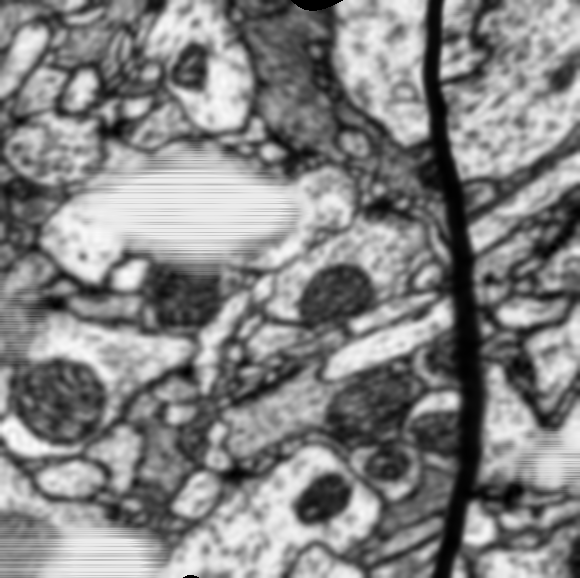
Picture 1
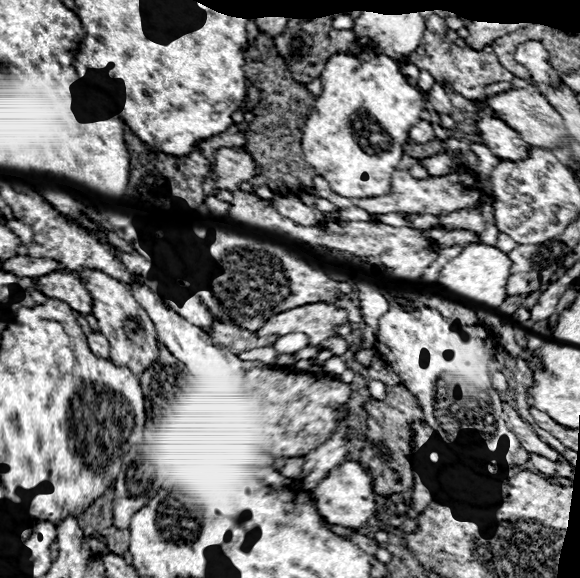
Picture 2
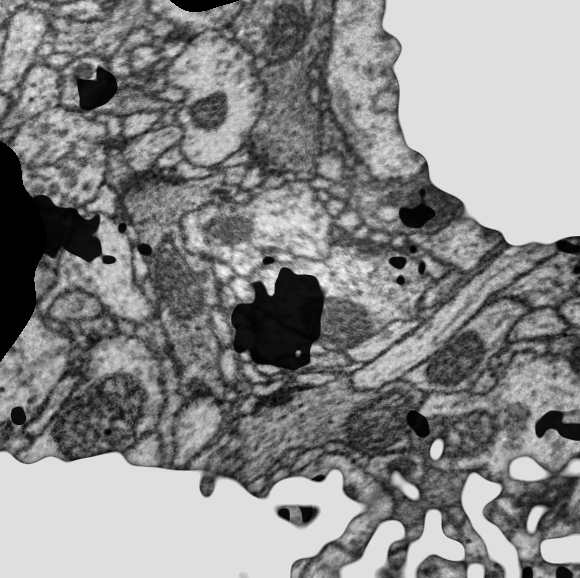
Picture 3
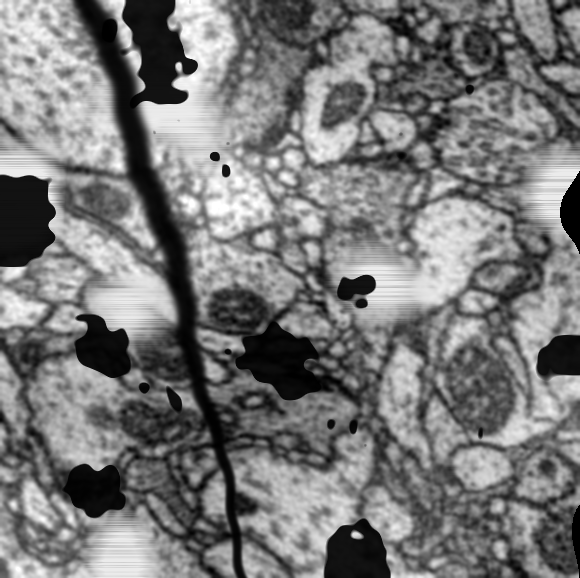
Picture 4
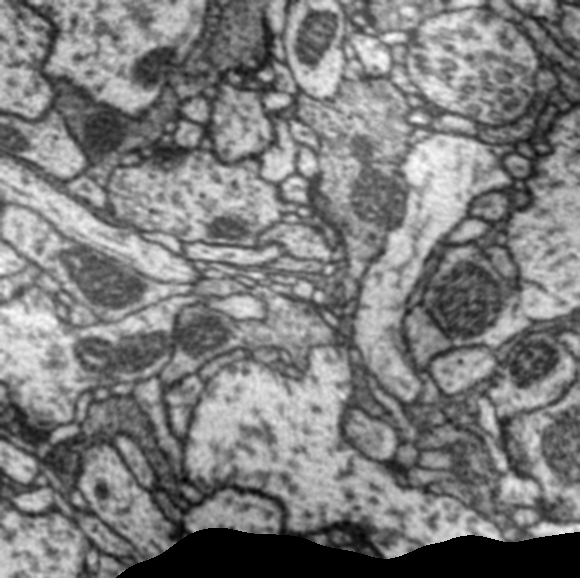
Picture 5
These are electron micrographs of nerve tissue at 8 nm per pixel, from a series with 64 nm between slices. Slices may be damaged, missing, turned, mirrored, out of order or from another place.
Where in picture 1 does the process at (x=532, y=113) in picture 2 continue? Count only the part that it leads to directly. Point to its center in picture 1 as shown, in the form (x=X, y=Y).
(x=38, y=94)

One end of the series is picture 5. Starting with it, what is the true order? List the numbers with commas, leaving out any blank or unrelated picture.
5, 4, 3, 1, 2

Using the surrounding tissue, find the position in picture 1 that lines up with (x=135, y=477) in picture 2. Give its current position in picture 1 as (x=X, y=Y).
(x=395, y=464)

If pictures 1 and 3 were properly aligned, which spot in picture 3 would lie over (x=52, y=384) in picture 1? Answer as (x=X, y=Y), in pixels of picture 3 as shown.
(x=100, y=402)

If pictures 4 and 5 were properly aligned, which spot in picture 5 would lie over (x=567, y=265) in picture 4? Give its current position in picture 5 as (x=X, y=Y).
(x=565, y=192)

